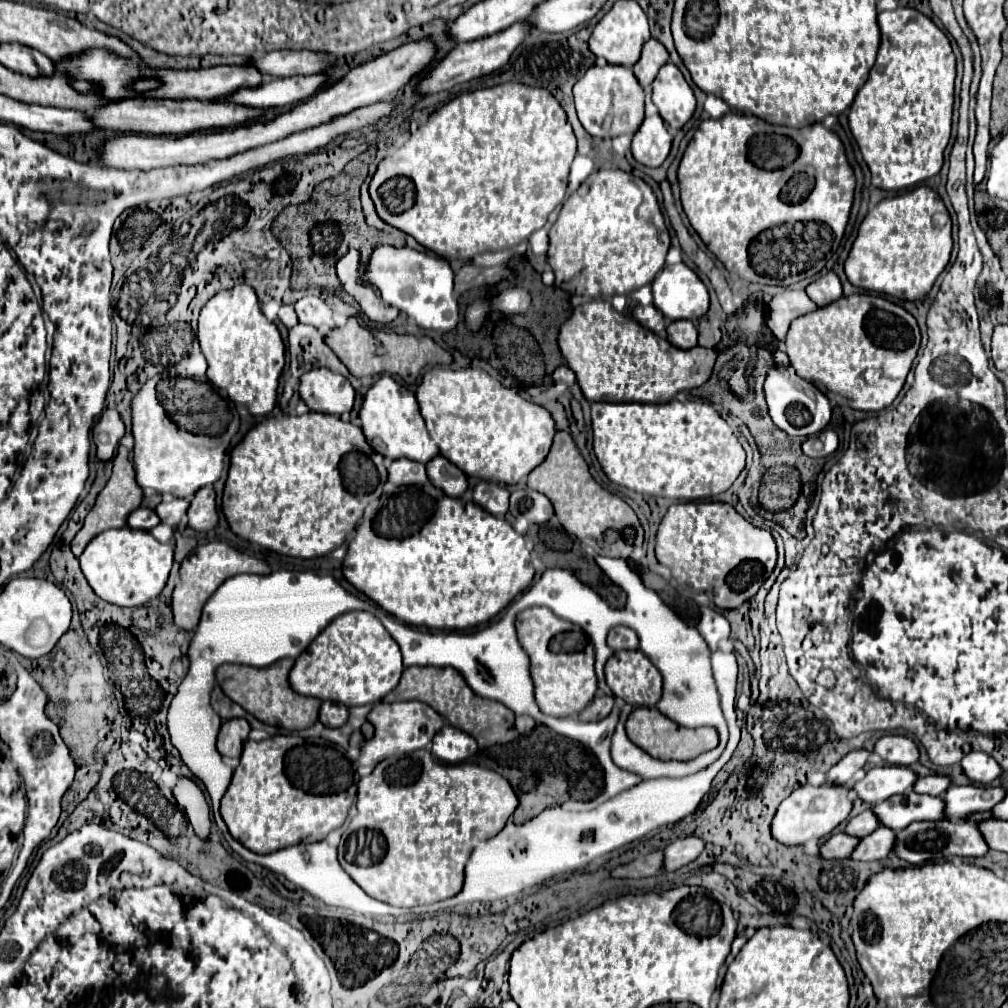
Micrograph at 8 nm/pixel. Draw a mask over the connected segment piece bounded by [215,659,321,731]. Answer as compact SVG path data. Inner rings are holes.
M279 659L277 663L257 669L257 667L247 667L247 665L221 665L215 671L217 683L221 685L223 693L239 703L245 711L249 711L253 717L257 717L259 721L267 723L267 725L275 725L275 727L283 727L289 731L295 729L307 729L311 727L317 717L319 717L319 707L321 701L315 697L303 697L297 695L287 681L287 675L293 667L293 659Z

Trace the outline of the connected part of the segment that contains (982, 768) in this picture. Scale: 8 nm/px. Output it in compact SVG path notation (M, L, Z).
M973 751L973 753L965 755L961 765L963 765L965 775L975 783L991 783L1003 773L1001 765L983 751Z

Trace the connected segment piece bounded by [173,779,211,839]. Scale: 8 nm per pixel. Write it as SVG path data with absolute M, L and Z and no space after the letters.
M179 779L173 793L175 793L177 803L187 811L187 817L189 817L195 833L201 839L209 839L209 835L211 835L209 807L207 807L207 801L205 801L201 789L189 779Z

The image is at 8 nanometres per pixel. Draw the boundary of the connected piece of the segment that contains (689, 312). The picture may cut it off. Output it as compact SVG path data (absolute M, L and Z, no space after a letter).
M685 263L665 267L651 289L653 305L671 321L697 321L709 309L709 293L703 281Z

